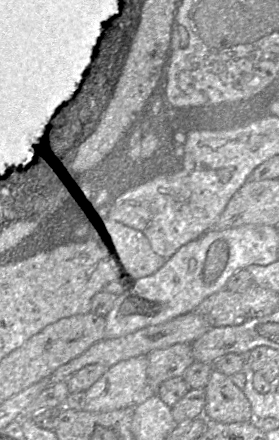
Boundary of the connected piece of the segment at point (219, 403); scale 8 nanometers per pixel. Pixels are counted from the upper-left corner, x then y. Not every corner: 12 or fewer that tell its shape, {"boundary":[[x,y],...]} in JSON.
{"boundary":[[214,368],[202,416],[227,424],[253,420],[249,400]]}

